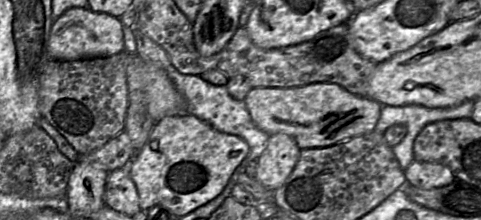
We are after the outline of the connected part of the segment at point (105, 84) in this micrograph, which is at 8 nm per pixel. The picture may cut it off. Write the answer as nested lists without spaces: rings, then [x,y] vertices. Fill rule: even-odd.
[[[122,51],[118,54],[81,60],[48,60],[39,78],[39,109],[44,117],[78,152],[85,156],[125,130],[128,107],[126,70],[134,54]]]

